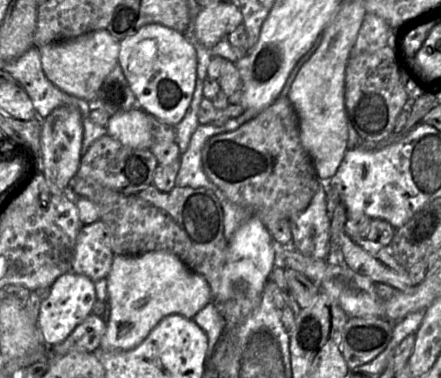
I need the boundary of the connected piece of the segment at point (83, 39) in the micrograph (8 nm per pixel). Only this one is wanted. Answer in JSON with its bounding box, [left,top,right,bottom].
[39,28,119,103]

